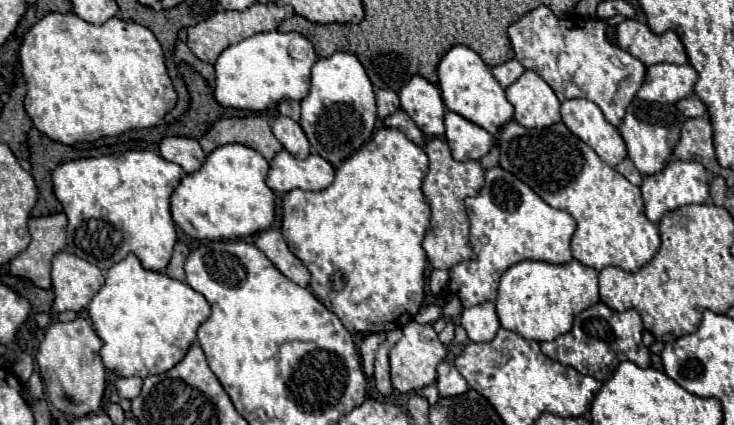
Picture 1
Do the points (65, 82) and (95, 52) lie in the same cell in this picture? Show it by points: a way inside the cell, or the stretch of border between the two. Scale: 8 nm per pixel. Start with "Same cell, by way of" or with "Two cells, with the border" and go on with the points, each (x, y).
Same cell, by way of (78, 63)

